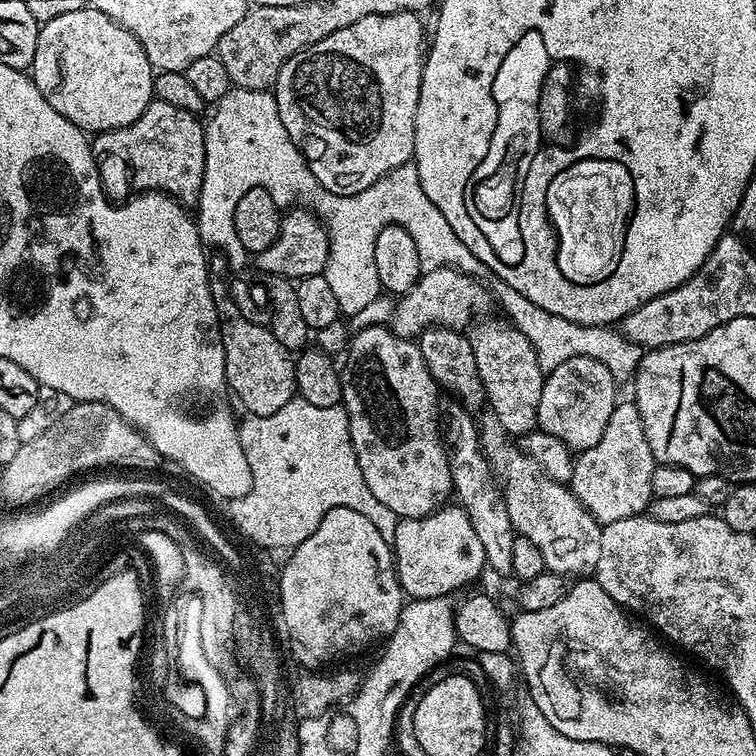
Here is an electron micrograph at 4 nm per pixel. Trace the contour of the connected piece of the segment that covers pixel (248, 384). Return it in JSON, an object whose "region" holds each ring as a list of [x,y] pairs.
{"region":[[[214,252],[209,255],[208,285],[222,338],[225,383],[249,415],[266,417],[297,397],[295,357],[275,338],[271,327],[250,322],[243,317],[231,296],[231,283],[228,278],[224,279],[228,268],[230,262],[223,253]]]}

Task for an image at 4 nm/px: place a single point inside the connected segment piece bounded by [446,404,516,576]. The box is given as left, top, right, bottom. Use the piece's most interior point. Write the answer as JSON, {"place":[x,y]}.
{"place":[474,484]}

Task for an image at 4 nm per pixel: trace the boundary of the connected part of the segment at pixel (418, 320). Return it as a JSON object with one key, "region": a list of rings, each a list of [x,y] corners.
{"region":[[[439,268],[433,272],[425,272],[420,280],[409,292],[395,301],[396,309],[392,312],[390,327],[396,336],[401,336],[407,340],[419,338],[428,328],[455,328],[464,330],[469,327],[477,318],[483,317],[494,305],[494,297],[487,287],[480,285],[481,281],[474,276],[467,276],[464,272],[459,272],[457,268]]]}

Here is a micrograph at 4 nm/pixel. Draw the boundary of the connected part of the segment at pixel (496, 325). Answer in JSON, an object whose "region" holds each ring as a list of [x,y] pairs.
{"region":[[[492,318],[481,319],[469,327],[468,341],[473,347],[491,415],[504,432],[519,438],[535,431],[537,427],[538,401],[542,396],[545,373],[538,366],[537,355],[529,339],[521,331],[503,319],[488,319]]]}

